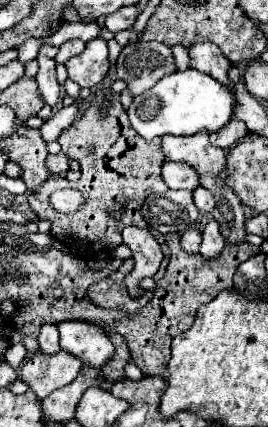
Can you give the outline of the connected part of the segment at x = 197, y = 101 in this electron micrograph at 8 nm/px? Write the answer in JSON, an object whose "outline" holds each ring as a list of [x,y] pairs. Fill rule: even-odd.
{"outline":[[[185,70],[185,72],[173,72],[159,80],[149,96],[135,96],[131,106],[127,108],[131,126],[145,138],[153,140],[155,136],[163,134],[173,134],[173,136],[191,136],[195,132],[219,132],[231,116],[237,106],[235,92],[223,84],[219,84],[215,78],[199,72],[199,70]],[[157,96],[159,98],[159,110],[145,110],[143,106],[147,104],[147,98]]]}

